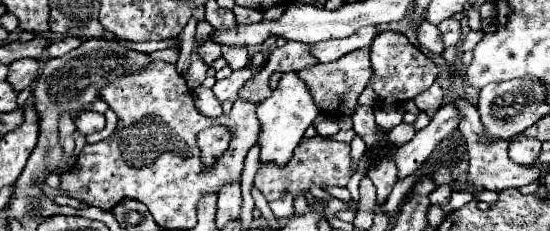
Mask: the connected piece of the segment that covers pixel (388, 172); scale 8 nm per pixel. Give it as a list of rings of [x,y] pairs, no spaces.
[[[395,160],[375,162],[371,166],[371,170],[367,170],[367,176],[371,178],[373,186],[377,188],[377,206],[381,206],[381,202],[385,202],[385,198],[389,196],[389,190],[393,188],[393,182],[397,182]]]

